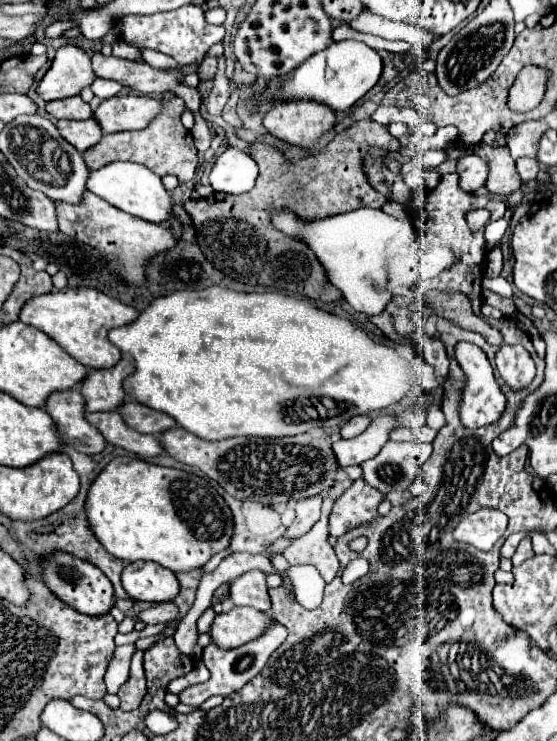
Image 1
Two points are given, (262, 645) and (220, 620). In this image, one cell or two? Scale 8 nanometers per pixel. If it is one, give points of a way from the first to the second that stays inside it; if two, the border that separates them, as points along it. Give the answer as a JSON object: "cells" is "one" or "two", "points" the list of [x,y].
{"cells":"two","points":[[212,643],[225,650],[238,648],[250,642],[250,639],[255,639],[258,635],[261,635],[271,618]]}

